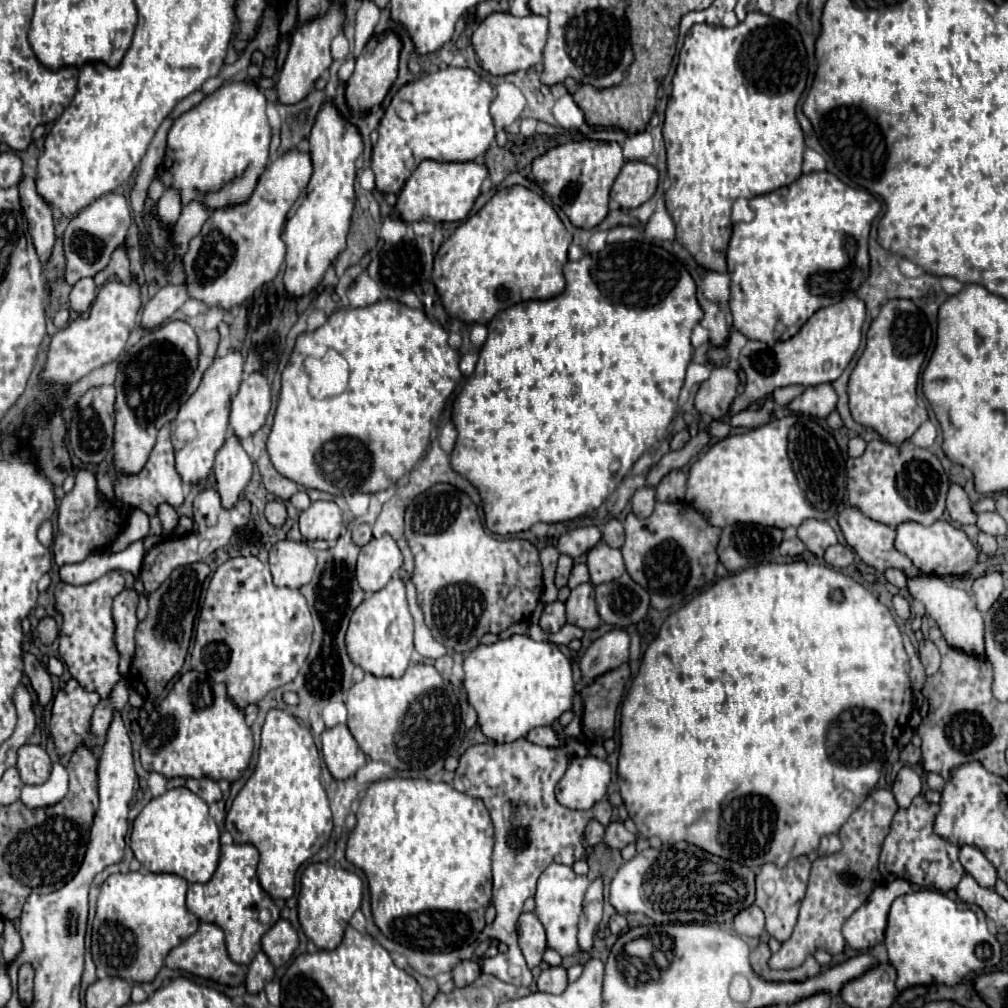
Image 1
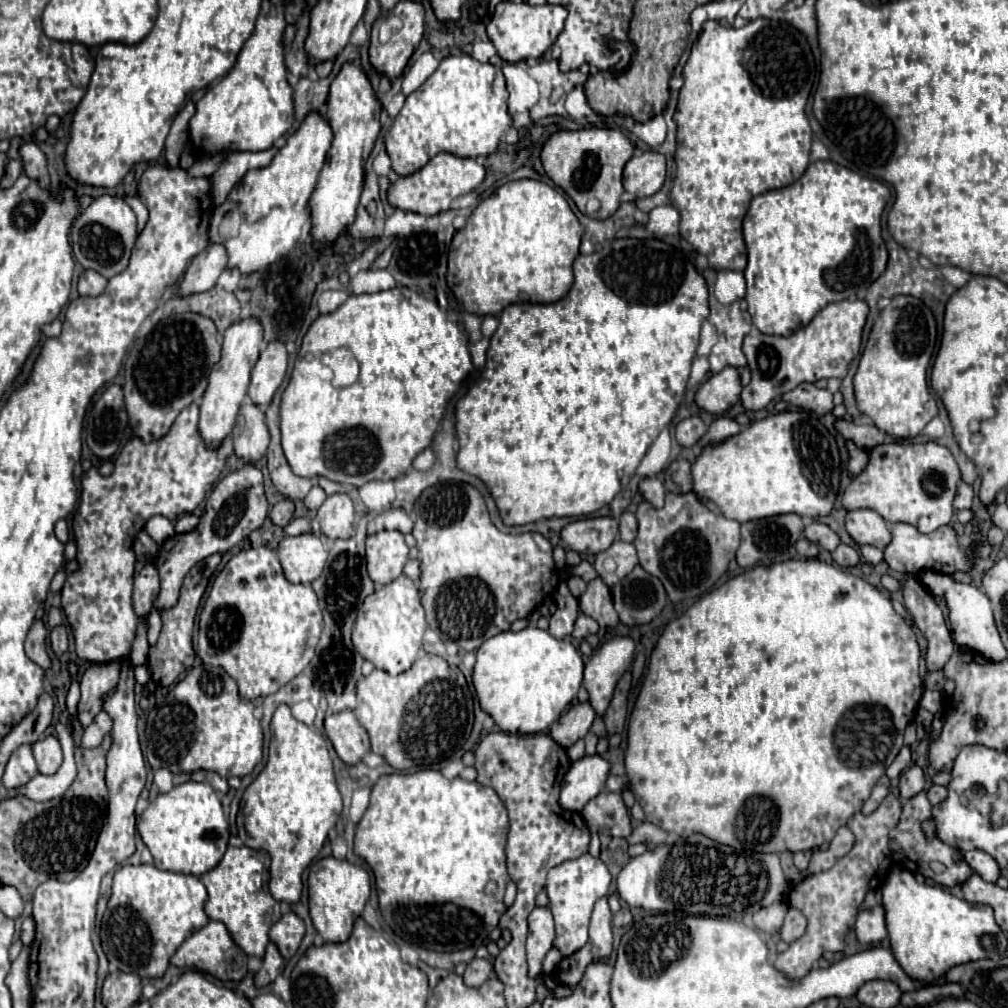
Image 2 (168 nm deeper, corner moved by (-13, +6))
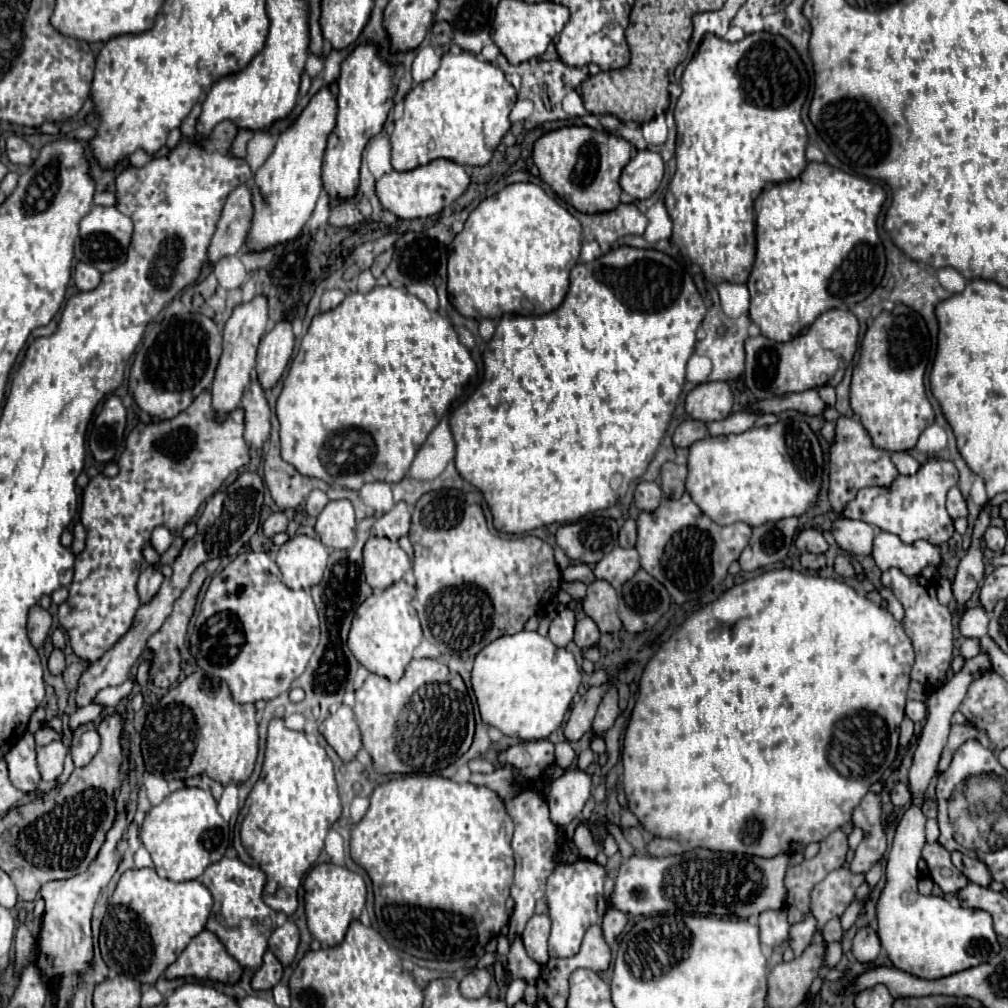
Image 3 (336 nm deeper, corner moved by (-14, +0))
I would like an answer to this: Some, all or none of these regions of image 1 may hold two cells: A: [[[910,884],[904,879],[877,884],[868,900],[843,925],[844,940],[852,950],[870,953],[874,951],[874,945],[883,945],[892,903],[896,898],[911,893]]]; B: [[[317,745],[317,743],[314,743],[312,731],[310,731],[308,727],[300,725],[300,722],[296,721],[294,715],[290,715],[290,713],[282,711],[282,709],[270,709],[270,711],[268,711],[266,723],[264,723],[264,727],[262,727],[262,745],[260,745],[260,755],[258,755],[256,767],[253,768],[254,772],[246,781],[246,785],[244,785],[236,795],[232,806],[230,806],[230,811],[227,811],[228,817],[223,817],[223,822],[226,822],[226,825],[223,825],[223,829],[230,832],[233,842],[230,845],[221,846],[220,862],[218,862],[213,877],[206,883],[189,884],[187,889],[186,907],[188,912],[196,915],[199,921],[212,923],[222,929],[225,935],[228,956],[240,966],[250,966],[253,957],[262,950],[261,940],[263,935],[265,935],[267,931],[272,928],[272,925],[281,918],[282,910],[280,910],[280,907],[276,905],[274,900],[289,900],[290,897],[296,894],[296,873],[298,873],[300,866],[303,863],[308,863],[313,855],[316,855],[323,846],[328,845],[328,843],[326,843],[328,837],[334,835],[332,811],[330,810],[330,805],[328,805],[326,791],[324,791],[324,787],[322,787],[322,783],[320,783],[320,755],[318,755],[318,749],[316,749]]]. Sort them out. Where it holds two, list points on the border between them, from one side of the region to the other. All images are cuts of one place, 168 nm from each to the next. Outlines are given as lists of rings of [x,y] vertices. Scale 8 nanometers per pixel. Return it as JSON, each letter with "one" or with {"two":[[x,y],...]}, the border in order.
{"A":"one","B":{"two":[[233,842],[249,842],[258,851],[256,876],[259,884],[274,899]]}}

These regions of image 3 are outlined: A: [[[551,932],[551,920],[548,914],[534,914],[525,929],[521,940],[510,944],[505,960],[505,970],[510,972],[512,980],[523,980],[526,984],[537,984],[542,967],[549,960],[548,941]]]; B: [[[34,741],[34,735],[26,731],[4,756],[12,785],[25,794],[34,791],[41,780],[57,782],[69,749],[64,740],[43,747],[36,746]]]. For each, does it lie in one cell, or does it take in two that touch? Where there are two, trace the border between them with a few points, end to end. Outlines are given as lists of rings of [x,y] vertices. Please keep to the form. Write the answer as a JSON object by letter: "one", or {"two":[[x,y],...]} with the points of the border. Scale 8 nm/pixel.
{"A":{"two":[[521,940],[524,950],[542,965]]},"B":{"two":[[38,747],[36,749],[36,766],[41,779]]}}

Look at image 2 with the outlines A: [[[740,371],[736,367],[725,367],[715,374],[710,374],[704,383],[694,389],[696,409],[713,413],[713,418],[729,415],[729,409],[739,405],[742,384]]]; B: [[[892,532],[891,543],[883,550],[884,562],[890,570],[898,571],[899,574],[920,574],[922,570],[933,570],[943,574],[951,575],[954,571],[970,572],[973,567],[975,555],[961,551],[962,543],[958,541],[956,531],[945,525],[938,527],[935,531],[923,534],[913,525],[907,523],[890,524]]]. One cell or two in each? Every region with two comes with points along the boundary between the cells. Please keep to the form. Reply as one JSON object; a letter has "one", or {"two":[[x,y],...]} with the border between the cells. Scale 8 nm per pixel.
{"A":"one","B":"one"}

